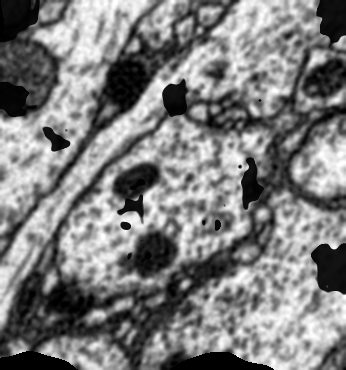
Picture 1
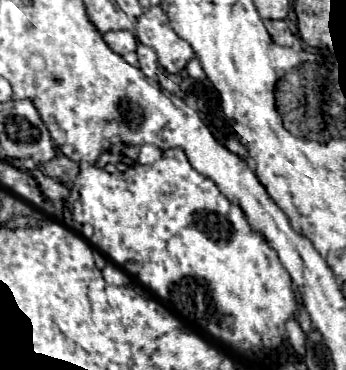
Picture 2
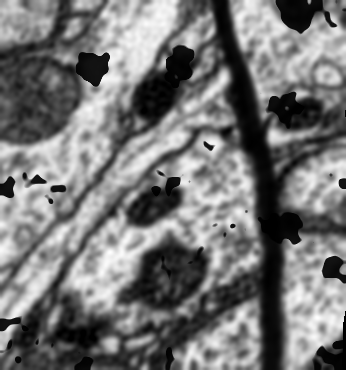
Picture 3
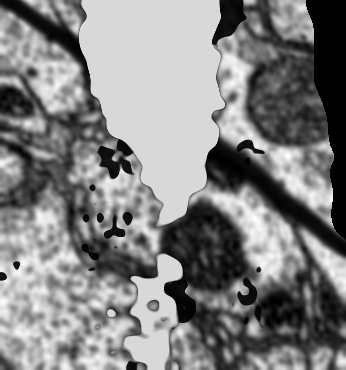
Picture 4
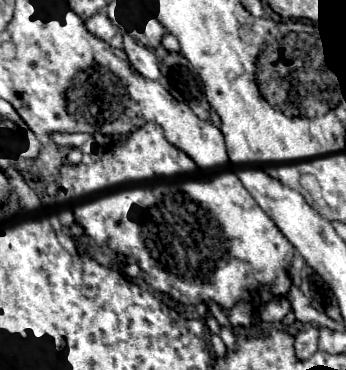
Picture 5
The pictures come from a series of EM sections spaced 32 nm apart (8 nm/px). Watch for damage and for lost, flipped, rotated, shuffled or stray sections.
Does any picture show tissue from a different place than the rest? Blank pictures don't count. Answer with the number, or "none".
none

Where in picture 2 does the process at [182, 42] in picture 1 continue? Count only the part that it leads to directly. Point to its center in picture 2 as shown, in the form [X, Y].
[149, 60]

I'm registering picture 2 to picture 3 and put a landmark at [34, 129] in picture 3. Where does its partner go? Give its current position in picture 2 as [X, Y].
[310, 132]

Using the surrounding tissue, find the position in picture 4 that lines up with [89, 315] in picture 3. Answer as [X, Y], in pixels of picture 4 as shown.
[273, 288]

